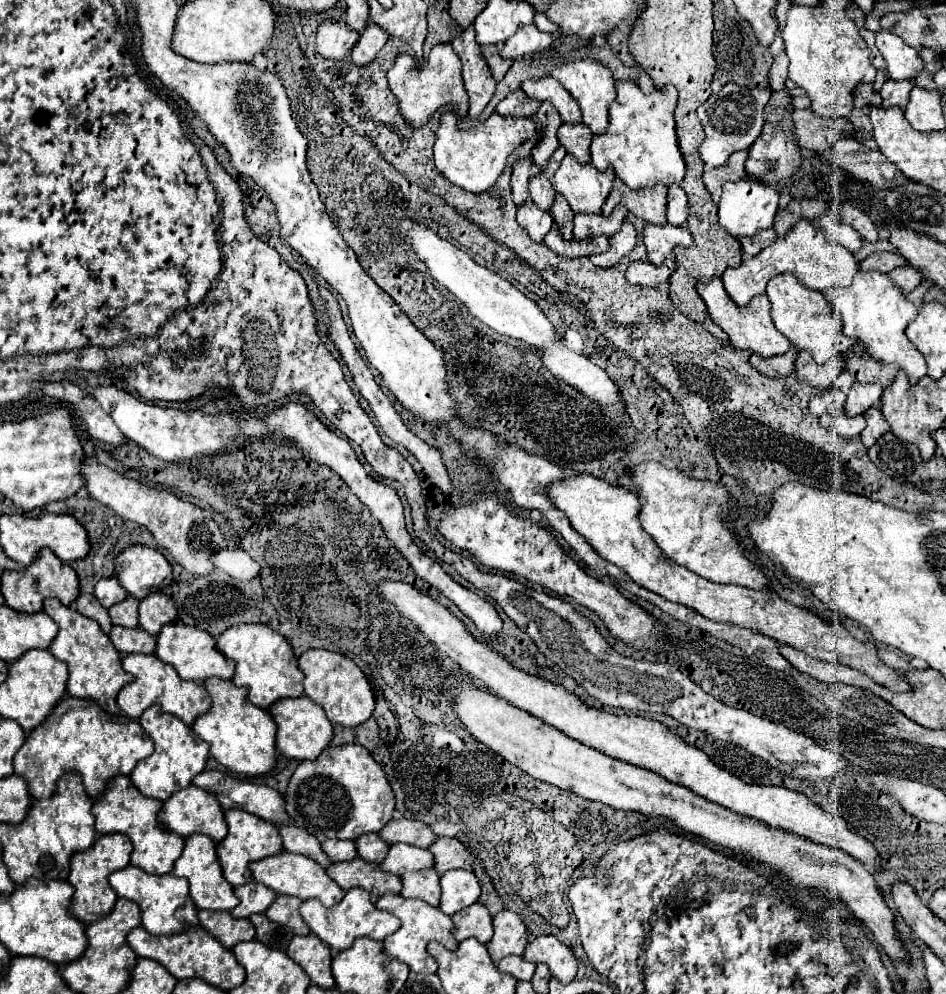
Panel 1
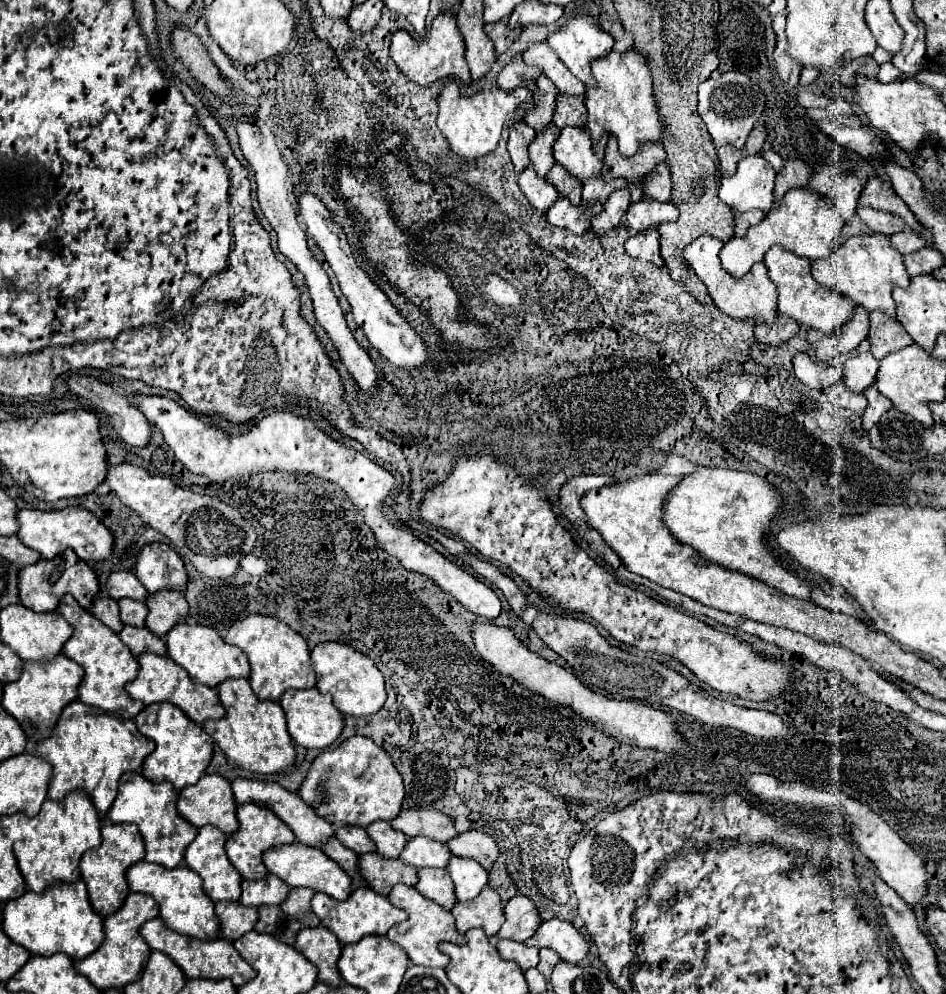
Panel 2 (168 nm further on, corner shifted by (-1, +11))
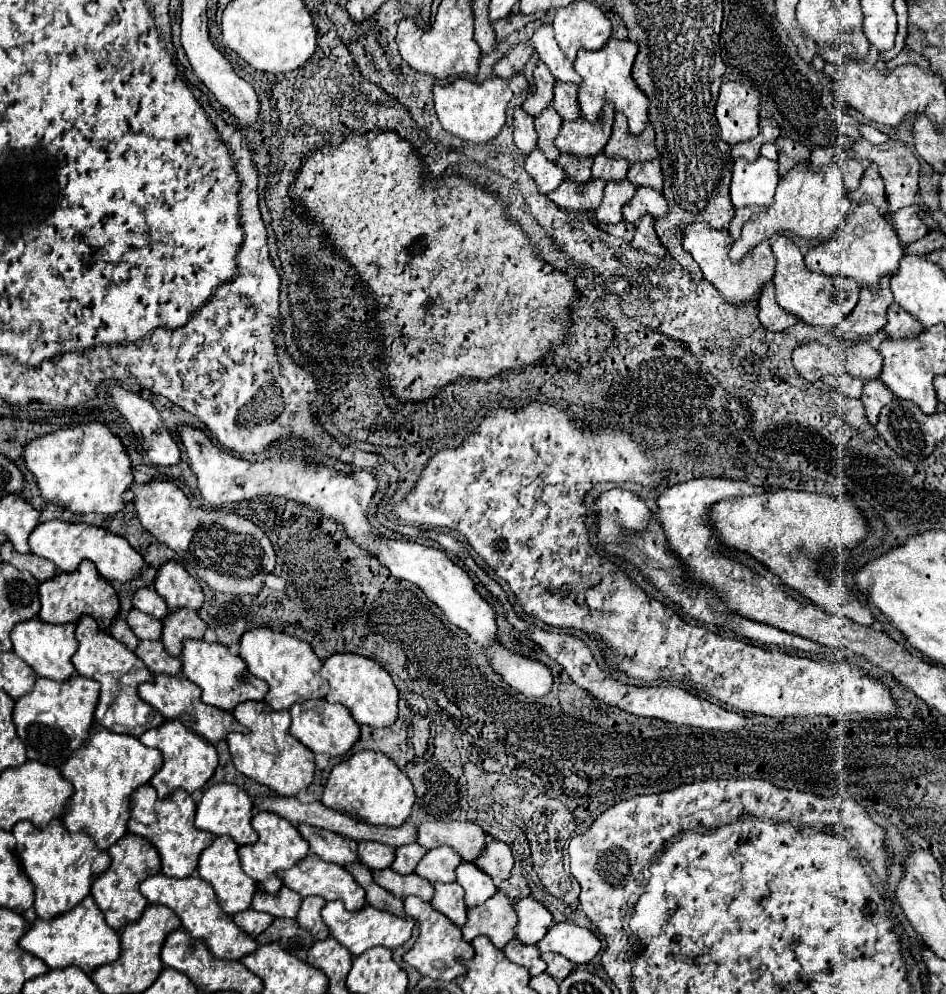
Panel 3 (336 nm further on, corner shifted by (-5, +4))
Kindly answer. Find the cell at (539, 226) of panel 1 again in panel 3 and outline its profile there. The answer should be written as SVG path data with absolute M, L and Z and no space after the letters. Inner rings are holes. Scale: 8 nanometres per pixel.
M538 148L526 156L526 172L536 180L540 194L556 190L566 178L564 172L560 172L560 166L546 160L546 156Z

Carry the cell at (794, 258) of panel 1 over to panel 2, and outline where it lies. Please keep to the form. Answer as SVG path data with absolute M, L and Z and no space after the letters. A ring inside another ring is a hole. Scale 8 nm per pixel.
M792 189L792 193L784 195L778 207L772 207L760 225L752 225L744 237L732 237L720 249L722 267L734 275L742 277L750 271L750 267L764 259L764 253L774 245L782 245L784 249L806 257L806 259L824 259L840 241L840 231L844 227L844 219L836 213L836 207L828 199L820 199L818 193L808 189Z

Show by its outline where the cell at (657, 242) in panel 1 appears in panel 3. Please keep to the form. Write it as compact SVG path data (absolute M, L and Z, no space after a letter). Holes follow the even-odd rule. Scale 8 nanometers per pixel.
M638 188L632 202L622 208L624 220L636 224L640 216L650 214L652 218L664 218L668 214L668 204L660 192L652 192L652 188Z

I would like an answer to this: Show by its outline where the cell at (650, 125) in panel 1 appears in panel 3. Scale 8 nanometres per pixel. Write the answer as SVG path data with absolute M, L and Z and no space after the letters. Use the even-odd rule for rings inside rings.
M608 40L606 48L590 52L584 50L576 58L576 72L582 76L582 86L578 88L578 98L580 98L580 110L582 116L588 122L598 122L602 120L602 108L606 102L614 104L616 112L622 112L628 118L628 132L638 136L644 132L648 126L648 96L638 88L638 84L632 78L632 64L638 54L638 44L630 40Z

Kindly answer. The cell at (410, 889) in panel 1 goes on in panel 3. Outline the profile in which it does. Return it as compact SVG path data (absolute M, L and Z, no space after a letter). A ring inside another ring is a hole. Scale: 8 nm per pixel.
M434 882L434 898L430 900L432 908L448 916L454 924L462 926L466 922L466 906L464 906L464 890L456 882Z

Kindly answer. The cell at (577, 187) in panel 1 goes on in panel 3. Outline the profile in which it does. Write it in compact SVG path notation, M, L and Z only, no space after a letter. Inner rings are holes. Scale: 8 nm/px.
M612 104L604 108L604 120L600 124L592 124L584 120L584 116L580 116L580 120L574 122L564 122L556 138L556 148L562 154L574 154L578 158L594 158L604 150L606 142L610 140L612 124L614 124Z

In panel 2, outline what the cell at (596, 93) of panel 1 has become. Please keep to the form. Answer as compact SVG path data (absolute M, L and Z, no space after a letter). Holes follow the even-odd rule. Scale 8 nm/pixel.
M578 13L566 25L558 27L558 31L554 31L552 37L548 37L548 43L556 51L560 61L570 69L570 73L574 77L578 77L586 87L590 87L592 81L594 81L594 77L590 73L590 61L608 55L612 51L612 47L614 47L612 35L606 33L592 15L586 15L586 13Z

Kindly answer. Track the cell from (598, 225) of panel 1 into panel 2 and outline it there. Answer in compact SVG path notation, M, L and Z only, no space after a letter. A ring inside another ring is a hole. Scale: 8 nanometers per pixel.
M602 175L600 177L592 177L592 181L584 181L584 191L582 191L582 201L584 203L590 203L592 199L598 199L598 201L606 201L608 195L614 191L614 189L622 189L626 187L626 179L624 177L616 177L612 181L604 181Z

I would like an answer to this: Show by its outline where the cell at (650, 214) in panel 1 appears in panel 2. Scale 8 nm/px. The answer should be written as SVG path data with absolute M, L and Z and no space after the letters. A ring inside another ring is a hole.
M610 137L608 145L606 145L606 155L604 155L604 179L614 179L614 177L626 177L626 179L634 179L636 183L640 183L640 179L652 171L652 167L660 161L666 159L664 147L662 145L640 145L640 153L632 155L632 157L624 157L618 153L618 145L616 139Z

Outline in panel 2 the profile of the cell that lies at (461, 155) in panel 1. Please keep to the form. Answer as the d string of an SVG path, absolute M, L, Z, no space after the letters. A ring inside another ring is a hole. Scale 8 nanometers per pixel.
M450 81L442 87L438 95L438 129L448 139L454 153L466 157L466 159L478 159L492 149L496 149L502 133L502 125L512 117L514 109L522 103L532 99L532 93L528 87L514 89L512 93L504 93L500 87L490 87L486 91L478 91L470 97L464 97L460 93L460 87L456 81Z

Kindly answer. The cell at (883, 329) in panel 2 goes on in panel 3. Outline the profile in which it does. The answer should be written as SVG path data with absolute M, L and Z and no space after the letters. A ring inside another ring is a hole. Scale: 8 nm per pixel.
M890 304L886 314L888 314L888 322L884 326L884 332L890 340L916 338L922 332L920 324L916 324L916 320L912 320L912 316L904 314L904 310L898 308L898 304Z

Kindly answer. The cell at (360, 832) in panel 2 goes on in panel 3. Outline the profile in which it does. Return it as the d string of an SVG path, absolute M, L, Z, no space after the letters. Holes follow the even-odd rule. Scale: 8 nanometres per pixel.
M358 842L358 858L370 870L390 868L394 860L394 848L388 848L380 842Z

